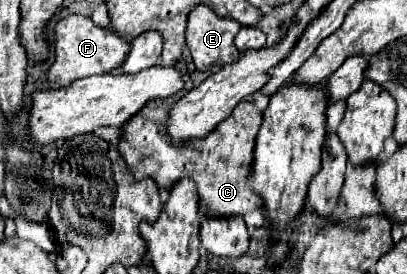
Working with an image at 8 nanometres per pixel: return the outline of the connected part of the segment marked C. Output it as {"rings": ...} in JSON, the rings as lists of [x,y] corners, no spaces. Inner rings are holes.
{"rings":[[[177,64],[177,68],[183,74],[185,88],[165,100],[153,100],[149,102],[141,112],[137,112],[125,126],[123,142],[119,144],[119,152],[129,162],[129,170],[133,170],[133,176],[137,180],[151,178],[161,188],[171,190],[177,180],[189,176],[199,190],[201,208],[207,208],[207,216],[213,218],[225,218],[225,216],[245,216],[253,212],[255,208],[263,206],[263,200],[259,194],[253,192],[249,186],[249,174],[253,166],[253,150],[255,150],[255,138],[263,122],[263,112],[257,110],[251,102],[241,102],[235,106],[229,118],[225,118],[213,132],[209,132],[206,139],[206,149],[199,148],[196,139],[186,140],[181,146],[175,146],[167,132],[165,132],[165,120],[169,114],[171,104],[183,96],[187,90],[191,90],[191,78],[185,70],[185,64]]]}

